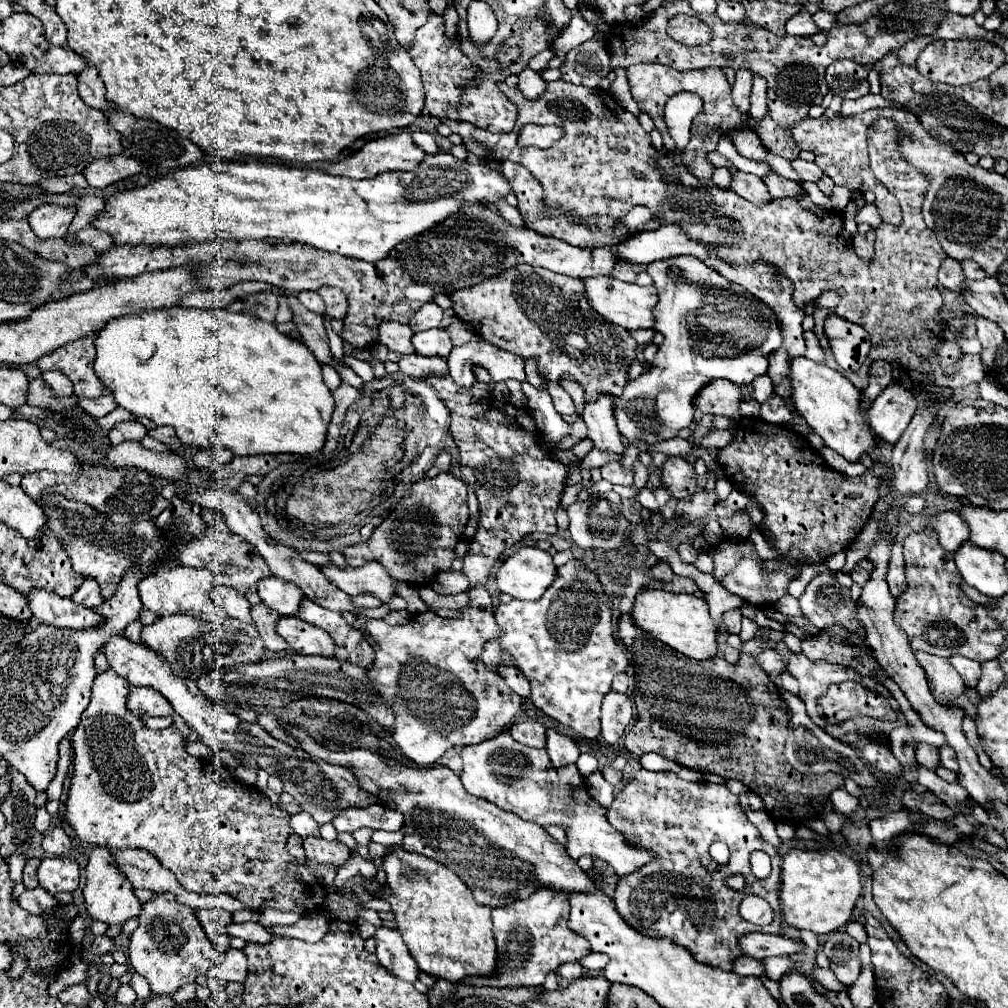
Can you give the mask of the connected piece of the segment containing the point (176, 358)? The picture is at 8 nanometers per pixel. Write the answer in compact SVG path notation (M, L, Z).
M165 307L165 309L153 309L153 311L141 311L139 315L129 315L121 317L115 321L109 321L105 325L97 339L97 359L95 359L95 373L97 377L105 383L107 391L115 395L115 401L119 407L127 409L133 415L149 417L155 425L169 425L175 429L179 441L189 447L197 449L213 449L217 445L223 445L233 451L235 457L245 457L245 455L279 455L279 453L289 453L289 455L313 455L323 449L325 437L327 437L327 425L331 421L335 401L327 385L323 383L321 377L321 363L313 357L313 353L299 341L293 341L291 337L279 333L275 325L265 323L257 317L245 317L243 313L225 313L225 311L203 311L203 309L183 309L183 307Z

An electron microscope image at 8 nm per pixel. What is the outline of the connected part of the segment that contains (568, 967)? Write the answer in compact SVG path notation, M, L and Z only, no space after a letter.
M570 962L561 965L555 972L555 975L560 979L572 982L580 978L583 974L583 971L584 969L579 963Z

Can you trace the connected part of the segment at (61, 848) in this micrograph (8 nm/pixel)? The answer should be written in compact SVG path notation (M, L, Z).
M57 827L57 829L49 831L49 833L45 833L45 837L43 837L43 849L51 857L61 857L61 855L65 855L71 849L71 841L65 835L65 831Z

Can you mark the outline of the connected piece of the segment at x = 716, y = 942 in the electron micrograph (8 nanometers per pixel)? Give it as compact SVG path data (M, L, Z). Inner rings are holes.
M641 769L615 801L607 809L609 823L625 835L625 839L637 847L649 849L655 859L643 871L643 905L633 895L619 895L619 881L615 889L615 907L633 929L639 929L647 937L667 937L673 943L685 947L695 961L715 969L731 971L733 957L741 957L739 937L745 933L777 933L781 929L781 855L769 845L755 825L751 825L741 811L737 795L725 785L715 783L689 783L675 773L653 773ZM715 843L727 843L731 851L729 861L719 865L709 855L709 847ZM753 851L765 851L771 857L771 877L757 879L751 873L749 857ZM741 873L747 877L747 889L737 893L723 885L723 875ZM745 895L759 895L775 911L775 921L769 927L757 927L739 915L739 903Z

